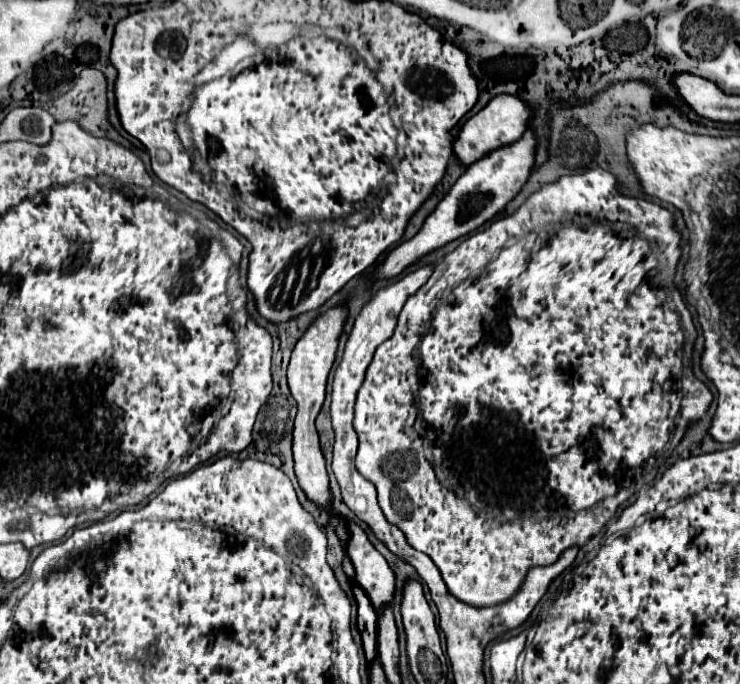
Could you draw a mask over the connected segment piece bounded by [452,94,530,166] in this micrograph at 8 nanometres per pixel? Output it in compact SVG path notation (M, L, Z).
M500 94L496 98L490 100L490 104L480 110L476 116L472 116L460 130L458 138L452 144L452 152L454 156L464 164L470 166L476 160L480 160L482 156L486 156L492 150L498 150L502 146L508 146L516 140L522 138L522 134L526 132L526 124L530 120L530 108L518 98L518 96L510 96L510 94Z

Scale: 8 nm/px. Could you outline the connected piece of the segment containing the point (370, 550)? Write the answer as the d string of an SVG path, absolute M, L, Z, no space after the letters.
M346 522L350 532L346 554L356 572L356 584L364 588L372 606L380 612L384 606L392 602L394 596L394 572L390 570L384 556L370 544L366 532L356 522Z

